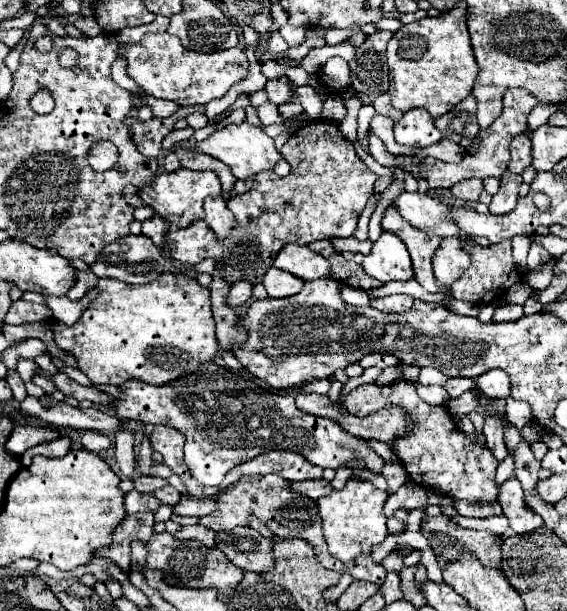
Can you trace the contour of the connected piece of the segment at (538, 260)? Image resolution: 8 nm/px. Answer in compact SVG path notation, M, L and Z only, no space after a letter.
M536 241L532 243L530 247L530 253L528 253L528 269L536 269L538 265L542 265L542 261L548 259L548 253L546 249L542 249L540 245L536 245Z

